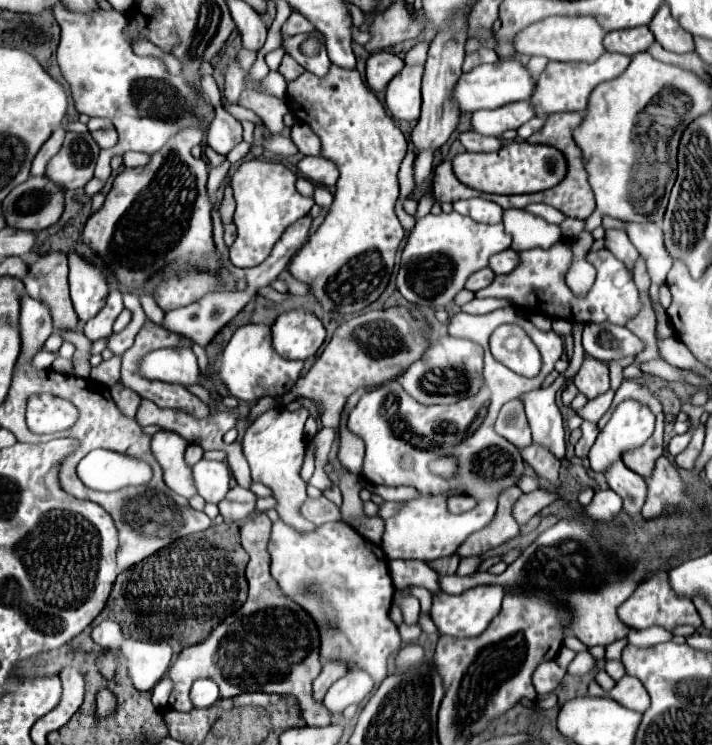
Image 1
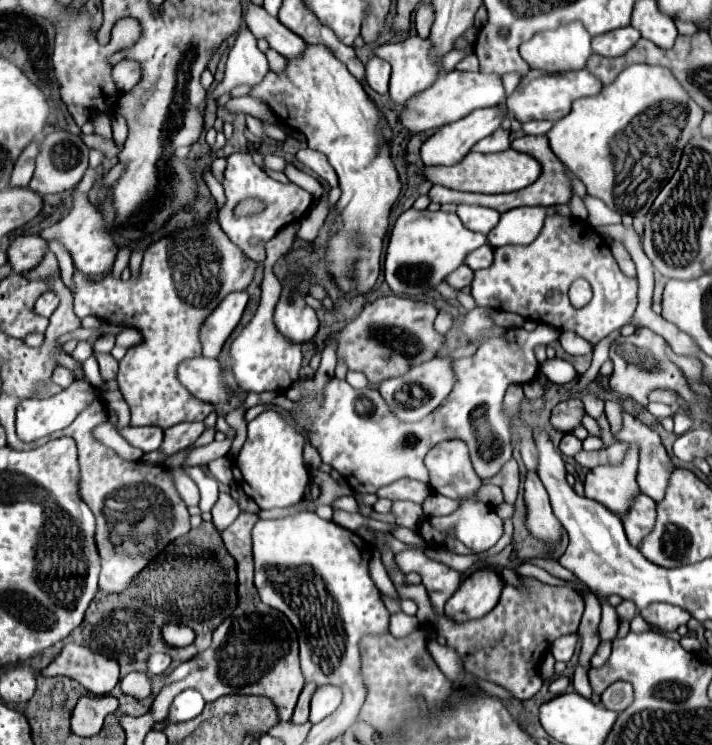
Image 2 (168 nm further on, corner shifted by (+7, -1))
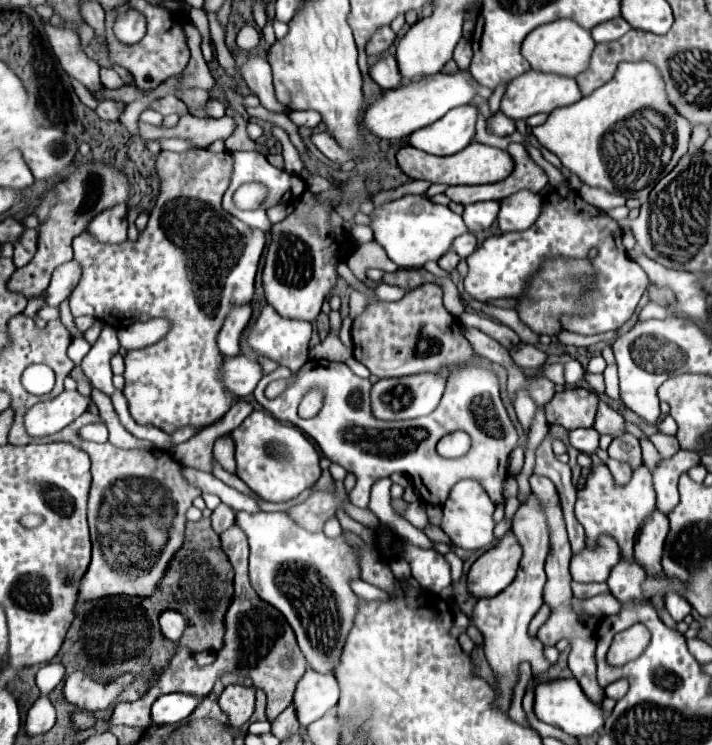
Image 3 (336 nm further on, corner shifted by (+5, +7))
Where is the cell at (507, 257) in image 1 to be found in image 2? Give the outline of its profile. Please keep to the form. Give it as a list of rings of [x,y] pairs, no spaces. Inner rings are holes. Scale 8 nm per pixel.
[[[484,244],[476,250],[472,250],[468,256],[466,256],[466,266],[470,266],[472,270],[480,270],[480,268],[488,268],[488,264],[492,264],[492,258],[494,258],[494,250]]]

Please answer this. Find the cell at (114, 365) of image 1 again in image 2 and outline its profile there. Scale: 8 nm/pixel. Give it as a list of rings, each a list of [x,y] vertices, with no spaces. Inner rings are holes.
[[[94,352],[94,358],[98,360],[100,364],[100,374],[102,378],[108,382],[108,380],[114,380],[116,378],[116,372],[118,372],[118,362],[112,358],[112,354],[98,354]]]

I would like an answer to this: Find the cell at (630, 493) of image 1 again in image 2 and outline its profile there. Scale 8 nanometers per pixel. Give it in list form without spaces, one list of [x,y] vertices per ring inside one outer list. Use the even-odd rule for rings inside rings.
[[[638,496],[632,512],[624,518],[624,530],[628,536],[628,542],[632,546],[640,546],[640,540],[652,532],[652,524],[656,522],[656,502],[648,496]]]

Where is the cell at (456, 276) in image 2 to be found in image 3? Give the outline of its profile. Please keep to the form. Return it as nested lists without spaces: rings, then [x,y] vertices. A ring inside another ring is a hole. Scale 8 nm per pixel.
[[[450,250],[450,252],[446,252],[446,256],[442,256],[442,262],[438,262],[438,266],[444,268],[446,272],[452,272],[452,270],[456,270],[458,262],[460,262],[460,256],[454,250]]]

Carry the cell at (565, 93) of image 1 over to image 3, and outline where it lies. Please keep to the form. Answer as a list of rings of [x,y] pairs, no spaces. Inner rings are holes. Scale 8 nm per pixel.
[[[528,70],[526,74],[514,78],[508,84],[508,90],[506,90],[502,104],[500,104],[500,112],[504,112],[506,116],[512,116],[512,120],[518,120],[518,118],[526,120],[532,114],[540,114],[540,112],[550,114],[554,108],[574,104],[580,98],[582,98],[582,92],[580,92],[578,82],[574,78],[558,76],[558,74],[544,74],[538,70]]]

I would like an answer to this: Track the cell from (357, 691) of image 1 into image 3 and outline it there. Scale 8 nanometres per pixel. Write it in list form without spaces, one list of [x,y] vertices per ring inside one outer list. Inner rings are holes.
[[[306,670],[294,692],[294,704],[300,726],[306,728],[308,724],[322,718],[338,704],[338,696],[340,688],[332,674],[326,676],[314,670]]]

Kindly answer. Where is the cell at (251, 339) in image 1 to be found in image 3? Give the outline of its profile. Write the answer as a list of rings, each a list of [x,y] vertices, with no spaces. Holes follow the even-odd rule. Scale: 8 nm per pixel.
[[[266,304],[260,312],[260,316],[256,318],[256,322],[252,324],[250,332],[248,332],[248,346],[260,354],[270,358],[272,362],[276,362],[278,366],[286,366],[292,372],[298,372],[298,368],[302,368],[308,362],[308,342],[310,342],[310,334],[312,334],[312,324],[310,322],[302,322],[302,320],[286,320],[282,318],[270,304]]]

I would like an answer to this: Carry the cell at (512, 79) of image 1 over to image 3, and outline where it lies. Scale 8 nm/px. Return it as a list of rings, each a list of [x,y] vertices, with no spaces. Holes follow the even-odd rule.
[[[456,70],[450,74],[432,74],[426,76],[422,80],[410,82],[406,86],[400,86],[396,90],[388,90],[382,94],[382,98],[366,108],[364,112],[364,126],[366,130],[374,132],[376,136],[382,136],[384,140],[392,140],[392,138],[402,138],[408,136],[428,124],[434,124],[436,120],[440,120],[448,110],[456,108],[456,106],[464,106],[470,104],[474,100],[474,96],[478,94],[478,88],[474,86],[474,78],[464,72],[464,70]]]

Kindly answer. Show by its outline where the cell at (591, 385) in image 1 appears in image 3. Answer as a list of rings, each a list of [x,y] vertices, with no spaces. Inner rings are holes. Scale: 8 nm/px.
[[[600,400],[594,430],[598,430],[600,434],[612,434],[614,438],[618,438],[624,432],[622,424],[624,424],[624,418],[614,408],[610,408],[606,402]]]

